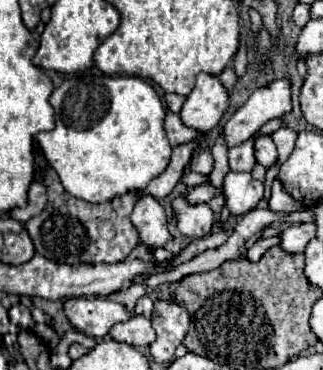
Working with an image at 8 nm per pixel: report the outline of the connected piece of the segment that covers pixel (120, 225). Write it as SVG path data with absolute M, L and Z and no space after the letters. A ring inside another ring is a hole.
M53 168L47 170L43 184L47 186L47 194L49 194L49 204L47 208L31 218L25 228L33 240L35 252L55 260L57 264L101 264L101 262L121 262L129 256L129 252L139 244L139 234L137 230L131 226L129 214L137 202L135 194L123 194L117 196L109 202L101 202L101 204L87 204L81 202L73 196L69 196L69 192L65 192L57 172Z

